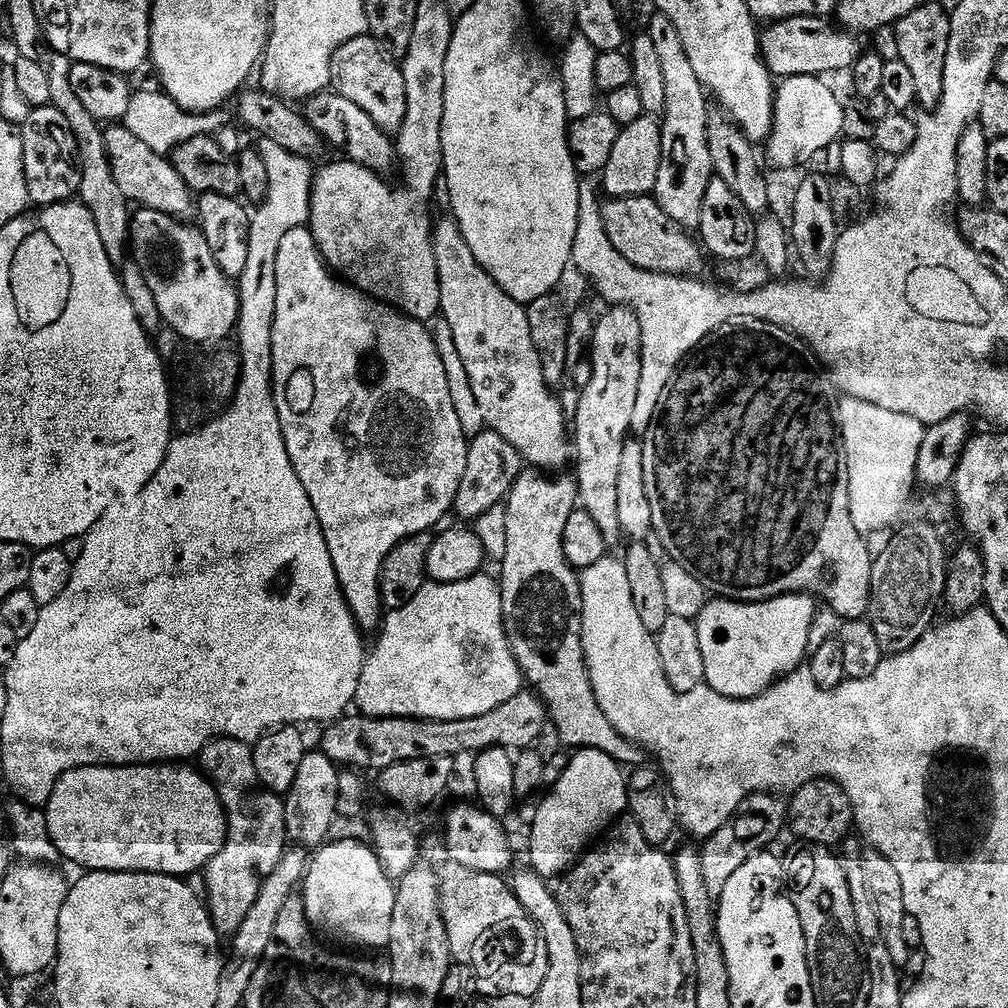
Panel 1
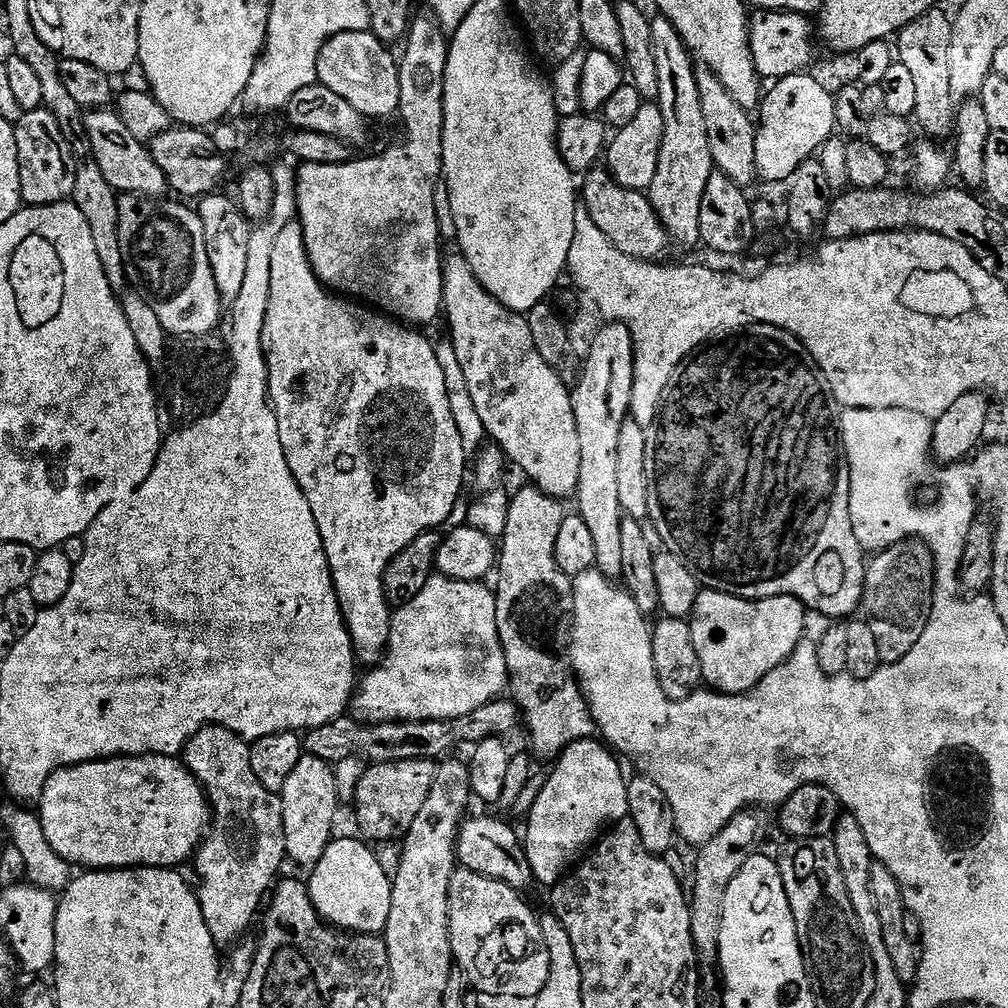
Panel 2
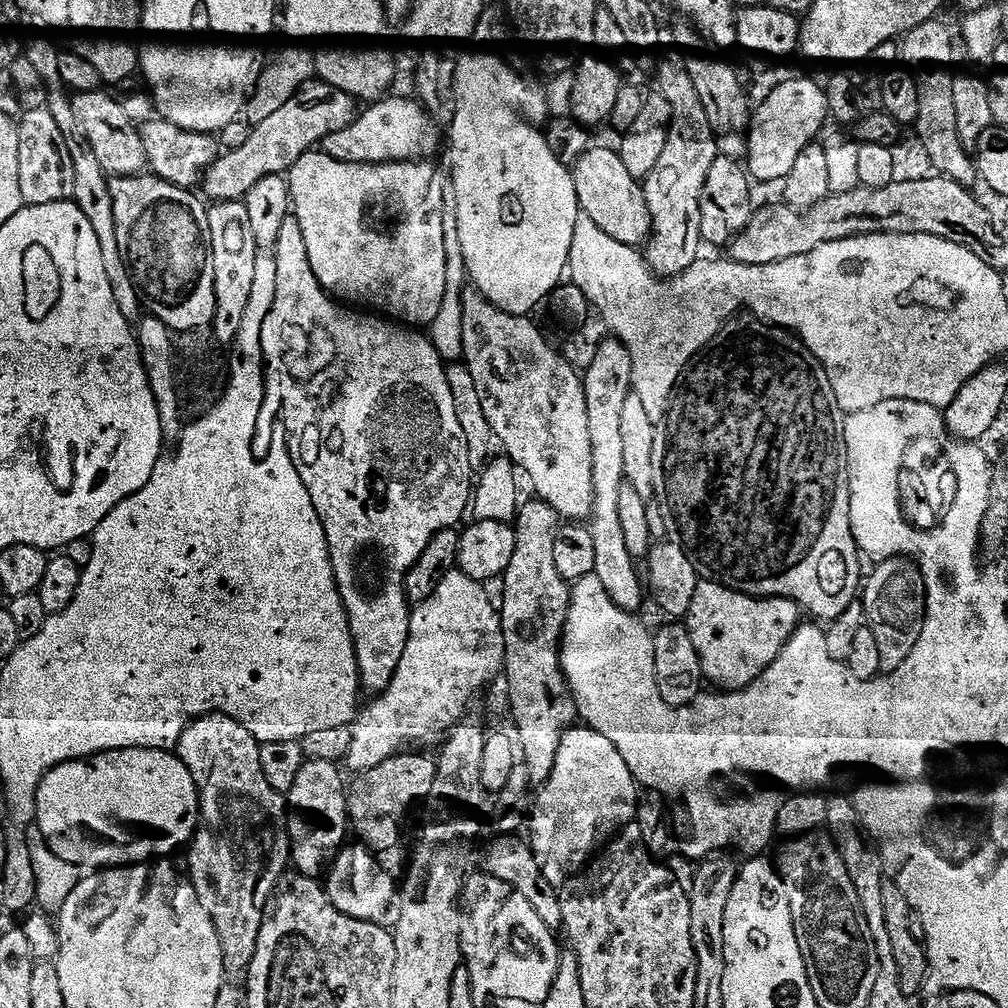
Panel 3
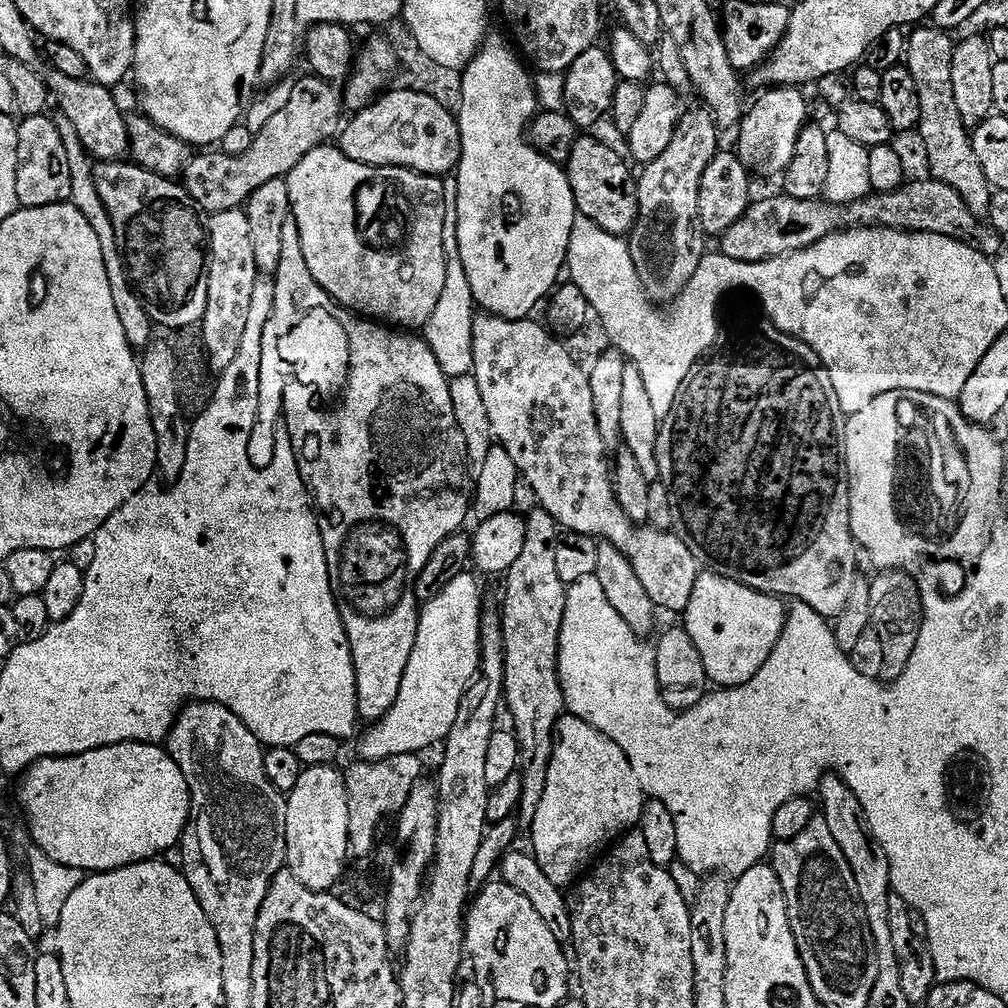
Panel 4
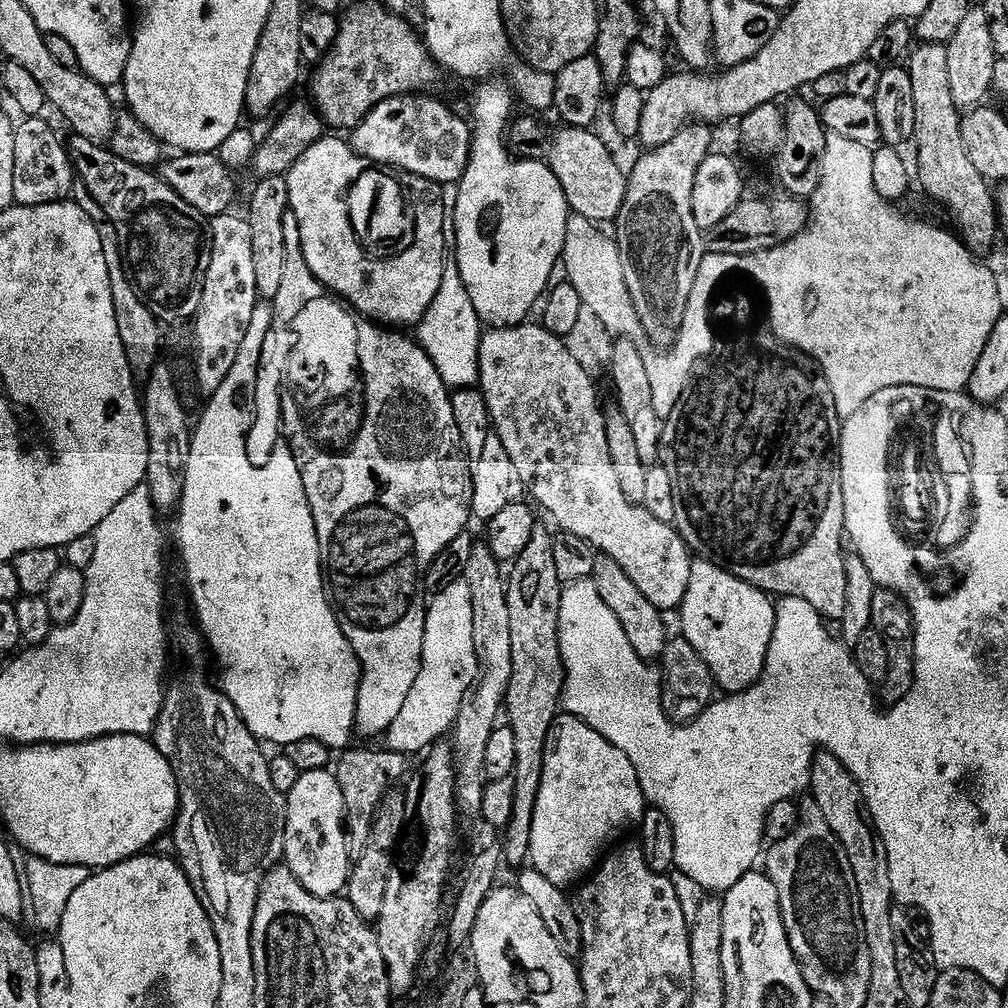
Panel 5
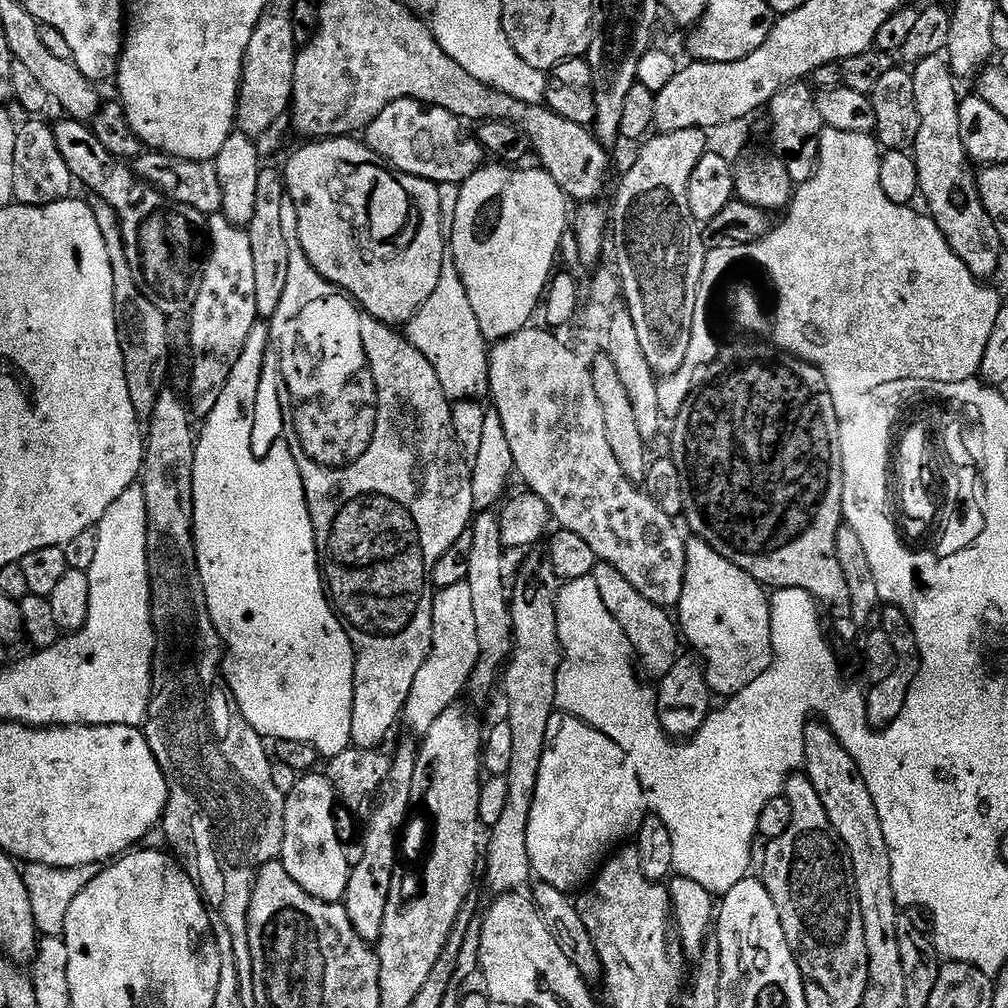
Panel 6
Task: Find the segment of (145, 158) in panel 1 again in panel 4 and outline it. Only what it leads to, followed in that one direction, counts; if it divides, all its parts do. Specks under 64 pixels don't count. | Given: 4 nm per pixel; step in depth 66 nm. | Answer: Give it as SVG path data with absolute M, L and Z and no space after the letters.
M52 70L47 73L48 90L51 99L60 109L59 115L70 118L70 126L78 130L78 138L82 138L82 146L88 155L101 160L124 160L129 155L128 121L125 113L118 110L112 97L112 89L105 88L91 79L70 78L66 74Z

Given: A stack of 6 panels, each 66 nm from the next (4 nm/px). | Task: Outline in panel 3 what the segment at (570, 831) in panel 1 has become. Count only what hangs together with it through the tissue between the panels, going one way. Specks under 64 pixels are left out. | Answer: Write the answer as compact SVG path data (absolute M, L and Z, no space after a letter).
M573 726L564 731L558 754L554 758L552 773L537 792L540 793L536 796L536 805L533 806L532 812L530 808L532 853L536 856L546 882L557 886L565 884L593 859L599 840L607 841L636 819L638 785L630 774L630 766L626 766L622 754L618 754L618 746L614 746L610 738L605 738L604 735L598 734L598 730L587 726Z

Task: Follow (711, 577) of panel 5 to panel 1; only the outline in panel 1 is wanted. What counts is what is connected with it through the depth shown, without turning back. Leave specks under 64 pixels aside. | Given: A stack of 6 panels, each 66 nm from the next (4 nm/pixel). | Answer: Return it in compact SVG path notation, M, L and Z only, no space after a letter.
M808 594L775 596L773 600L755 602L709 599L695 619L702 662L706 662L704 678L707 687L719 696L749 700L762 695L789 672L796 671L810 652L808 639L816 620L815 602Z

